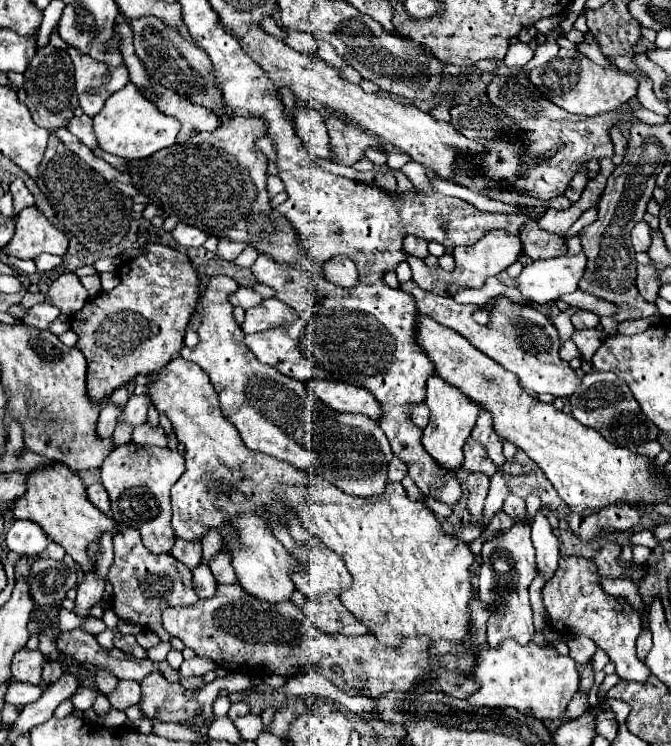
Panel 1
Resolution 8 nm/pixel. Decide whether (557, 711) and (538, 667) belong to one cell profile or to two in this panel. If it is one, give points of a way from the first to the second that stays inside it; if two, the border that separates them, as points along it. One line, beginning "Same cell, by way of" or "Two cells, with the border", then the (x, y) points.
Same cell, by way of (540, 694)

